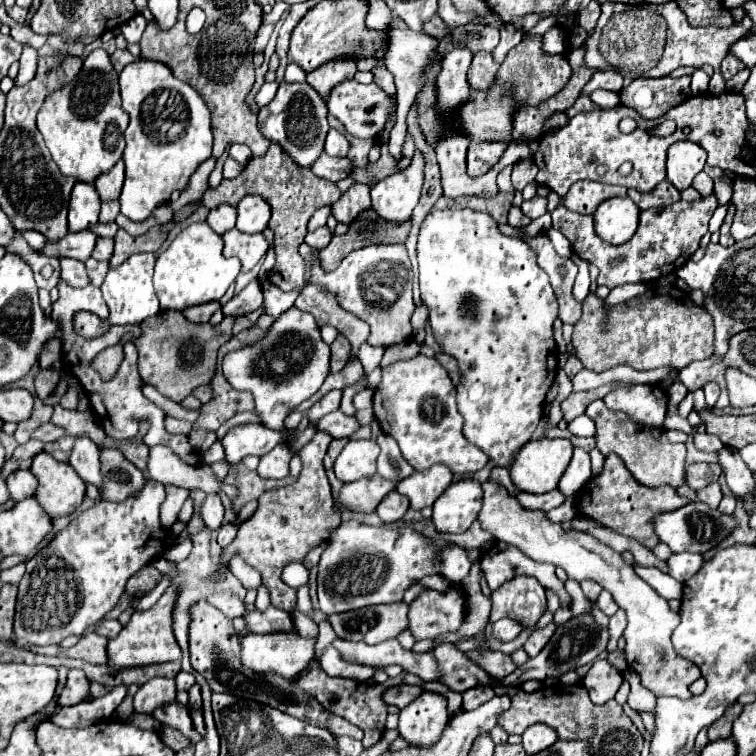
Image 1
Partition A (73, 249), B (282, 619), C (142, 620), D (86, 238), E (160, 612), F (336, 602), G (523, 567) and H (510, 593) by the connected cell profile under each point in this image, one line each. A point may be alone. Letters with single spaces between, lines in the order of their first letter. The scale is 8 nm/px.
A D
B
C E
F
G
H

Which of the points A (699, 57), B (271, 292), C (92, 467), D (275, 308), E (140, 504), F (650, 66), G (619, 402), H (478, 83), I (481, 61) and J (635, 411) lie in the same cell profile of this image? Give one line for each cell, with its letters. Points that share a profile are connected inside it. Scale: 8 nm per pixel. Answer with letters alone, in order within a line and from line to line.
A F
B D
C
E
G J
H I

